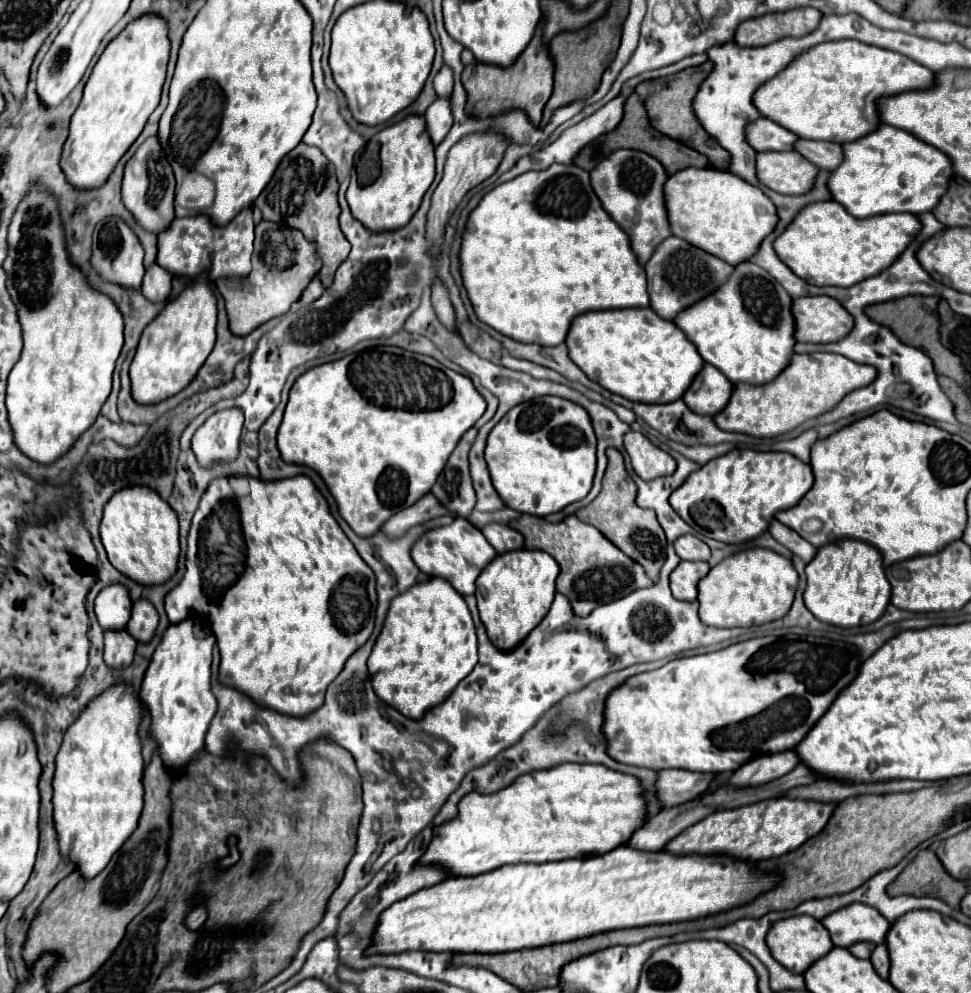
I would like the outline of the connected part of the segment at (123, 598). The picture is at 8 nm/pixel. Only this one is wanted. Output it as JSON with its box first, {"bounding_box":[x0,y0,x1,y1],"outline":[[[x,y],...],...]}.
{"bounding_box":[94,584,132,628],"outline":[[[110,584],[102,588],[94,604],[96,604],[96,618],[102,628],[126,628],[132,608],[126,586]]]}

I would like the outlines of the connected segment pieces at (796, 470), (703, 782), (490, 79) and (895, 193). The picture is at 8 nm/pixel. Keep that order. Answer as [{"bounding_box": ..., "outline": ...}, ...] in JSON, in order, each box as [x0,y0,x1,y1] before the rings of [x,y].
[{"bounding_box":[670,450,810,544],"outline":[[[730,450],[692,472],[686,482],[672,492],[670,504],[678,516],[702,536],[726,544],[742,544],[764,534],[776,512],[798,504],[810,488],[810,464],[788,452]]]},{"bounding_box":[658,770,716,806],"outline":[[[662,770],[662,780],[658,780],[658,798],[662,804],[674,806],[684,804],[688,800],[694,800],[702,796],[716,774],[706,772],[690,772],[690,770]]]},{"bounding_box":[462,18,554,126],"outline":[[[544,18],[540,20],[534,38],[530,44],[524,48],[524,52],[518,56],[518,60],[512,66],[494,66],[494,64],[470,64],[462,72],[462,84],[468,92],[468,106],[466,112],[476,118],[486,118],[492,114],[498,114],[508,108],[522,108],[528,112],[530,120],[534,126],[540,124],[542,118],[542,108],[548,102],[552,94],[552,84],[554,84],[554,60],[550,56],[548,44],[542,40],[544,32]]]},{"bounding_box":[828,124,952,218],"outline":[[[878,124],[874,132],[860,140],[842,144],[842,154],[842,164],[834,168],[828,178],[828,192],[832,200],[842,204],[854,218],[890,212],[930,212],[952,178],[952,164],[938,148],[888,124]]]}]

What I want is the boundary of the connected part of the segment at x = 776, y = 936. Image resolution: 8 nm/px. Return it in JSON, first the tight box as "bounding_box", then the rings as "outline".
{"bounding_box":[766,914,834,974],"outline":[[[806,914],[790,916],[790,918],[774,922],[772,928],[768,930],[766,944],[772,952],[772,958],[776,962],[780,962],[784,968],[788,968],[790,972],[796,972],[796,974],[802,974],[814,960],[818,960],[820,956],[830,952],[830,946],[834,946],[826,928],[818,920],[814,920]]]}

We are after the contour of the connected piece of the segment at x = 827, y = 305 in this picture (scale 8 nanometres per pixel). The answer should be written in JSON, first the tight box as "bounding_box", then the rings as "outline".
{"bounding_box":[792,296,852,342],"outline":[[[802,296],[792,300],[796,342],[834,342],[852,328],[852,316],[830,296]]]}

